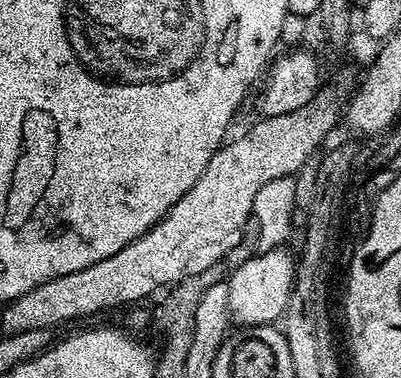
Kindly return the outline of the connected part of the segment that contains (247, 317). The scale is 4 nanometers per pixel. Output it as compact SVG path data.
M276 247L274 249L261 251L252 256L248 261L241 262L235 267L228 276L226 285L228 294L228 308L231 321L238 326L258 326L271 325L279 321L285 315L285 308L291 303L295 285L295 257L290 256L285 247Z

